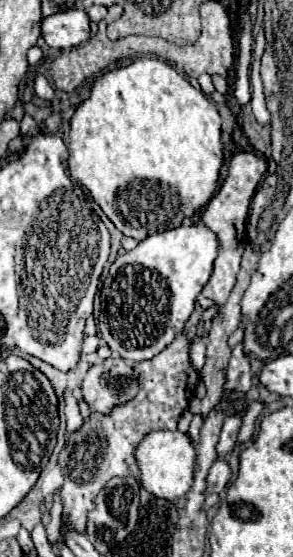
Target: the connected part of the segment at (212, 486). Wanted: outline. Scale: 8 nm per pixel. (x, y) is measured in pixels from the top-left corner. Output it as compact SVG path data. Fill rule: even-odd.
M215 461L207 475L207 495L221 493L225 489L225 485L229 483L229 477L231 477L231 469L229 469L227 461Z

